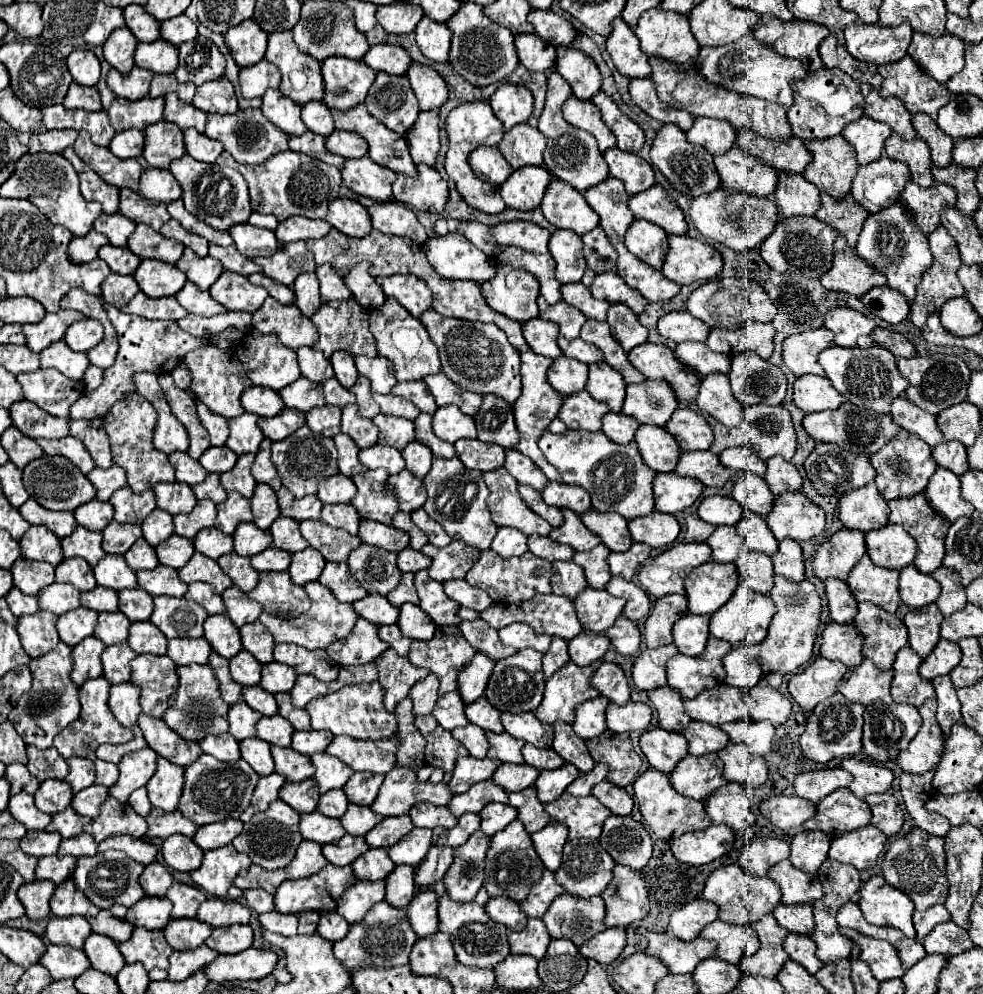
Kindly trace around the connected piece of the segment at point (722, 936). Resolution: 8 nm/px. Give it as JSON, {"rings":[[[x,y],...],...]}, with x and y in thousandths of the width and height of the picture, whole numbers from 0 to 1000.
{"rings":[[[726,927],[720,933],[714,935],[712,943],[726,947],[730,951],[728,955],[728,963],[751,971],[755,967],[757,961],[757,953],[761,949],[763,943],[767,943],[769,937],[765,933],[757,933],[757,931],[741,931],[734,927]]]}

